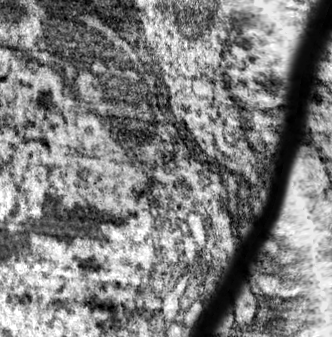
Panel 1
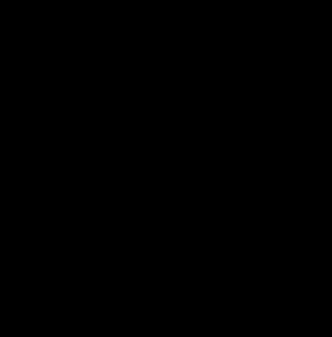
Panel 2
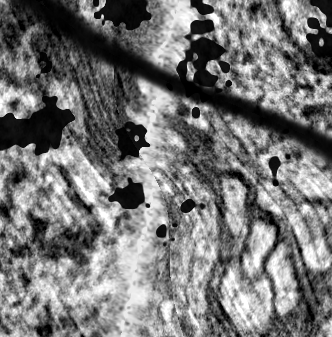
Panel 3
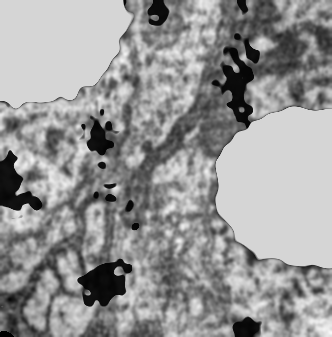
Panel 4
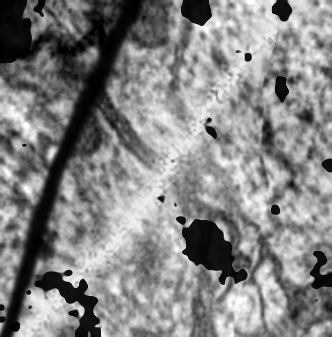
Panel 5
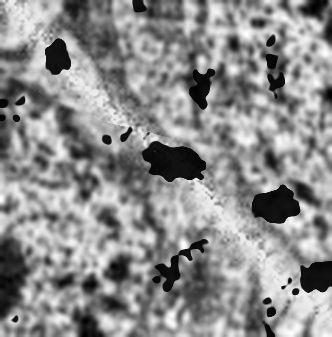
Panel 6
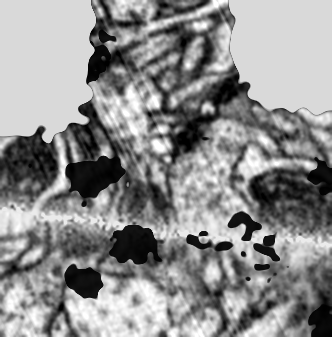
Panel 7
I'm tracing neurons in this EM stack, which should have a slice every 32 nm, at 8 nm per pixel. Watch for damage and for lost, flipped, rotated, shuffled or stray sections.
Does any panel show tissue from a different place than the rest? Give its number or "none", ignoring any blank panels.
7

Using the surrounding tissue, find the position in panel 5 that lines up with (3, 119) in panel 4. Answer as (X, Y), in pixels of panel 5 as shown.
(316, 110)

